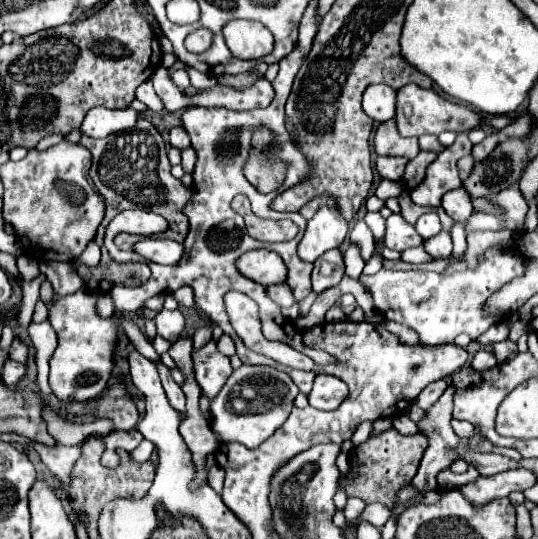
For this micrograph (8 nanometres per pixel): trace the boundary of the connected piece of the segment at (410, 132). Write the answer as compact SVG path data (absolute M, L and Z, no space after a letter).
M406 84L404 88L398 90L398 106L396 106L396 122L398 130L404 136L422 136L422 134L442 134L446 130L450 132L468 132L476 126L494 126L496 130L502 130L504 126L510 124L508 116L482 116L470 110L464 104L454 104L446 98L442 98L438 92L432 88L420 88L418 84Z

